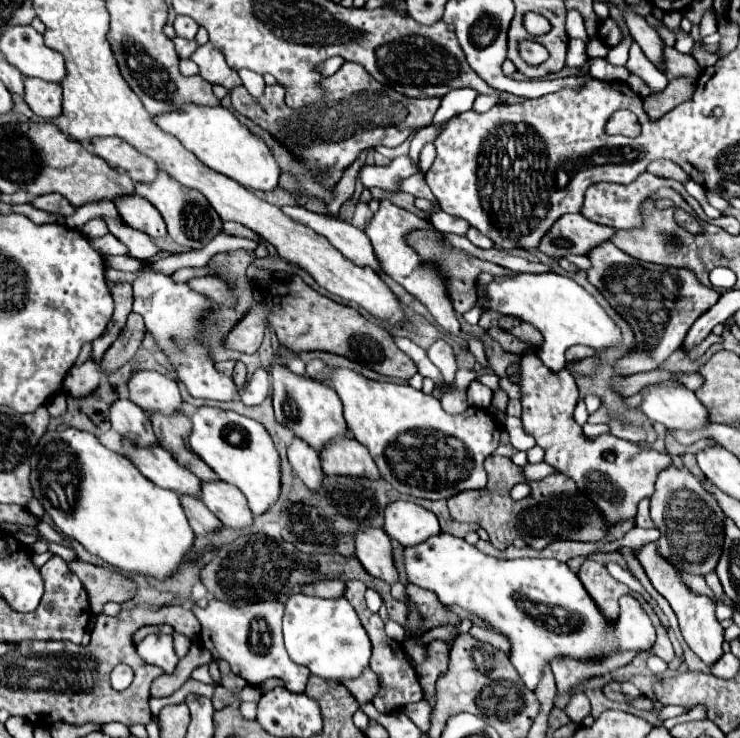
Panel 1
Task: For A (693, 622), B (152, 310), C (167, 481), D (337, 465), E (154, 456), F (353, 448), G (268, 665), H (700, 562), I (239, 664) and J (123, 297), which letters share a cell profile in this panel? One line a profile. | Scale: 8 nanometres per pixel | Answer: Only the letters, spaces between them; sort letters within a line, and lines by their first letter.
A
B
C E
D F
G I
H
J

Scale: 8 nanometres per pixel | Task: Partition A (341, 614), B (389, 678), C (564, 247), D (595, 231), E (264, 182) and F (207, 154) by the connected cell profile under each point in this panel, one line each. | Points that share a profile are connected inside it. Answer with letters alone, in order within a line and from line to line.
A
B
C D
E F

